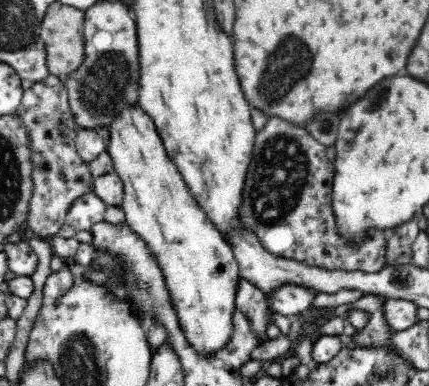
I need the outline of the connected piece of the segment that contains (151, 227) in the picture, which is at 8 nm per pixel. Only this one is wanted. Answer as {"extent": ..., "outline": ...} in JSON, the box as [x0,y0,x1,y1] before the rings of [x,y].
{"extent":[107,105,242,355],"outline":[[[140,105],[124,107],[107,129],[110,133],[107,151],[113,160],[113,171],[123,182],[124,194],[120,205],[125,222],[144,239],[156,257],[170,291],[178,323],[184,329],[188,343],[202,355],[223,349],[232,336],[235,292],[242,277],[231,246],[192,196],[179,169],[168,156],[152,117]]]}

